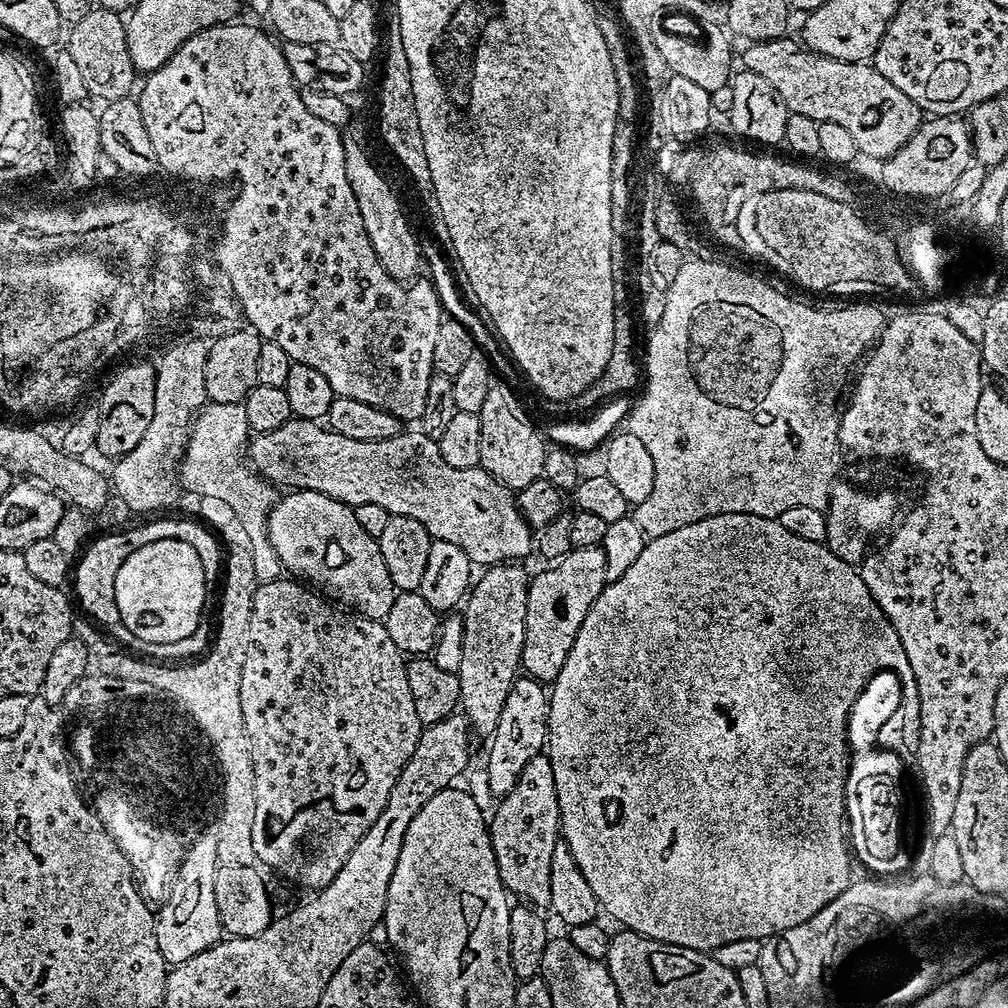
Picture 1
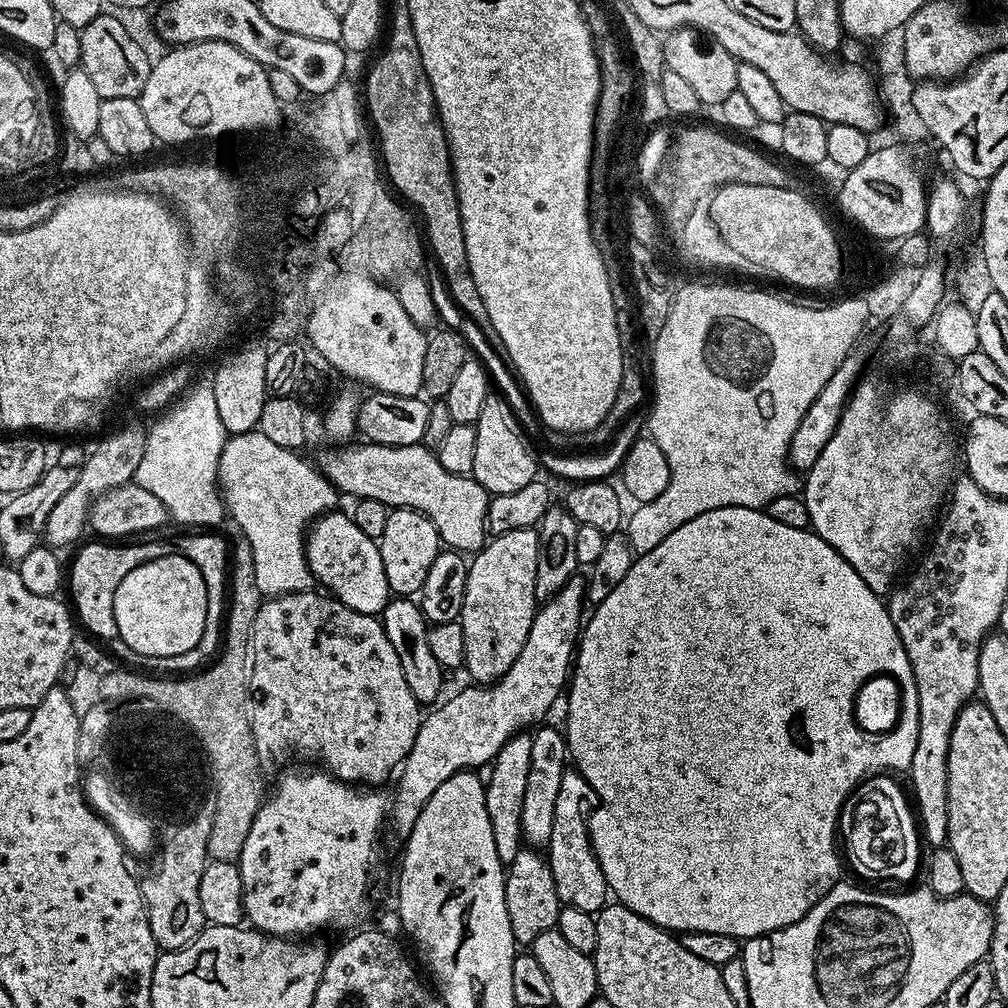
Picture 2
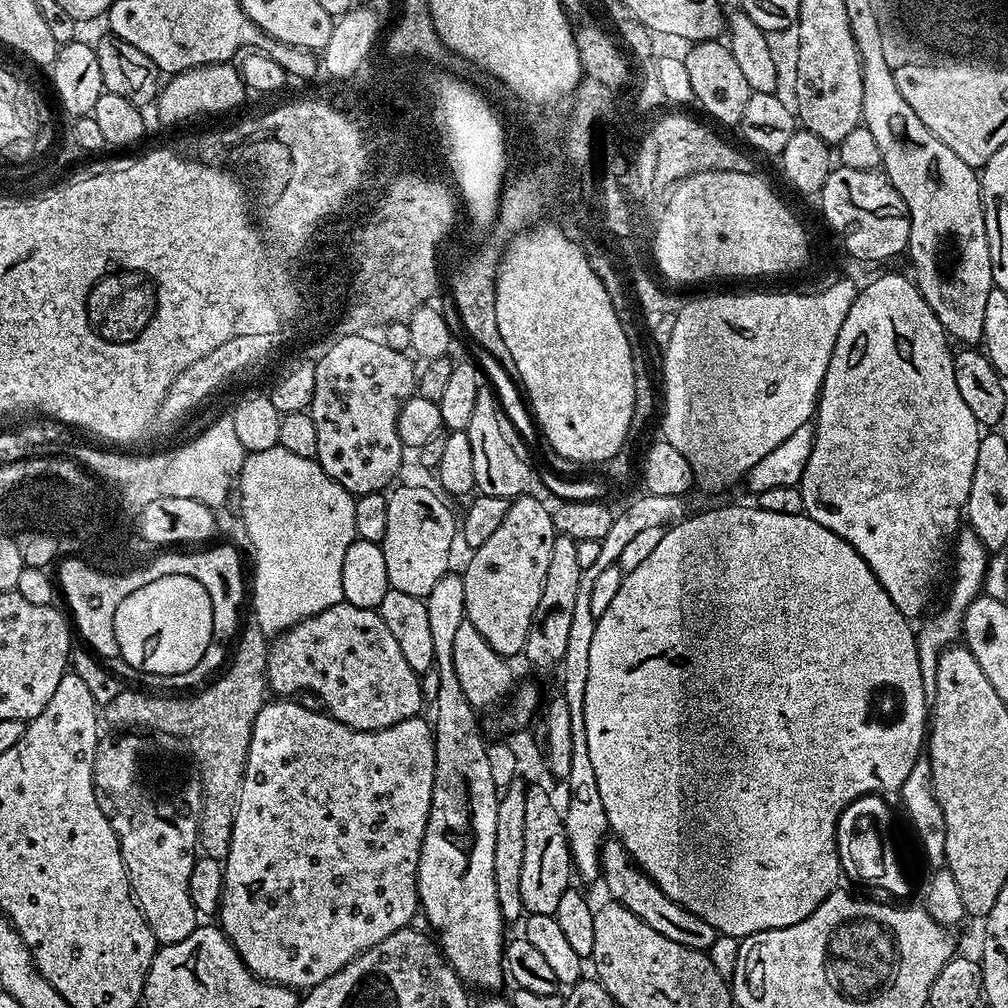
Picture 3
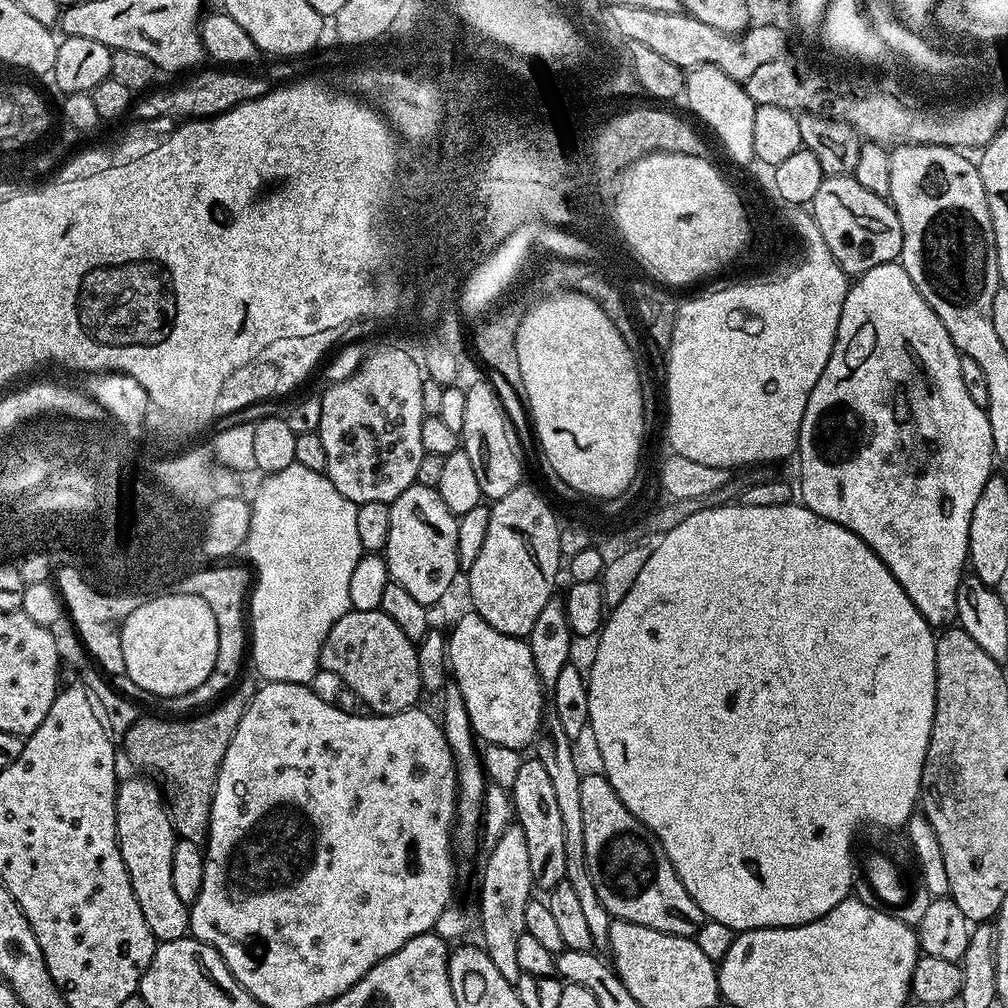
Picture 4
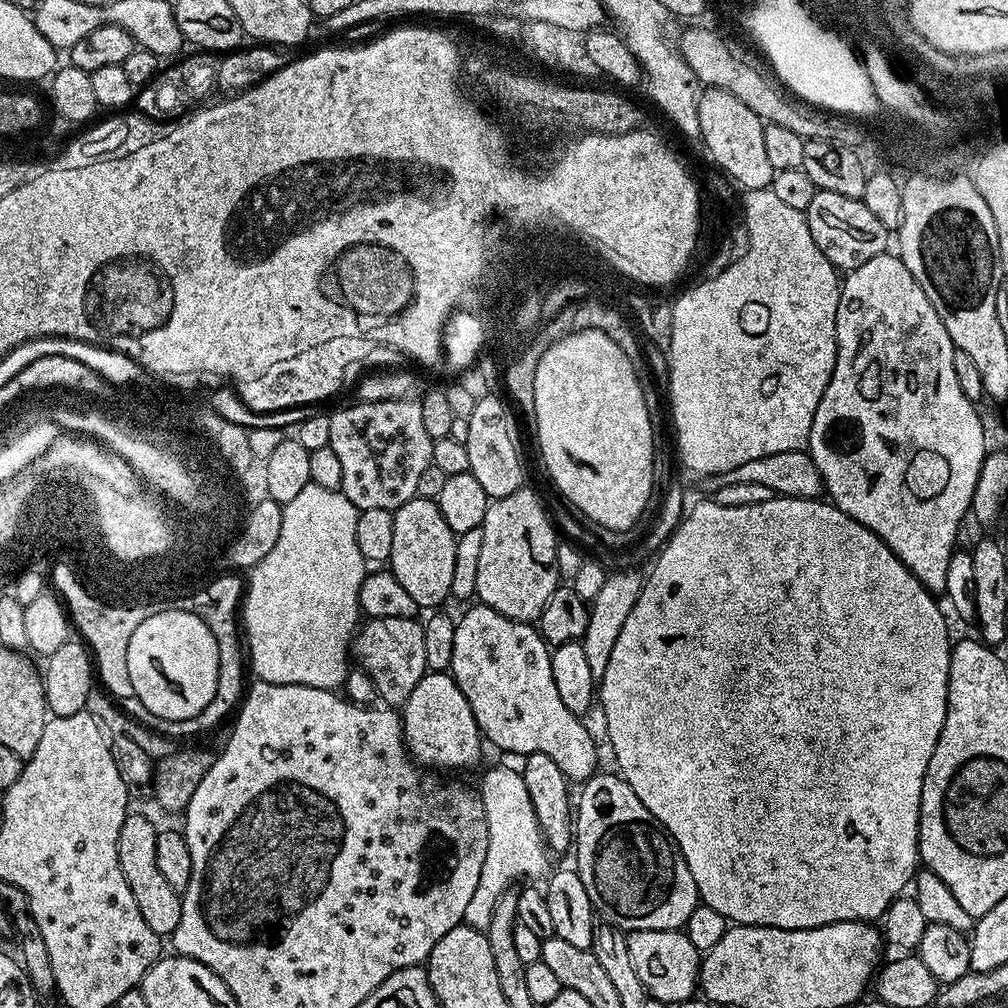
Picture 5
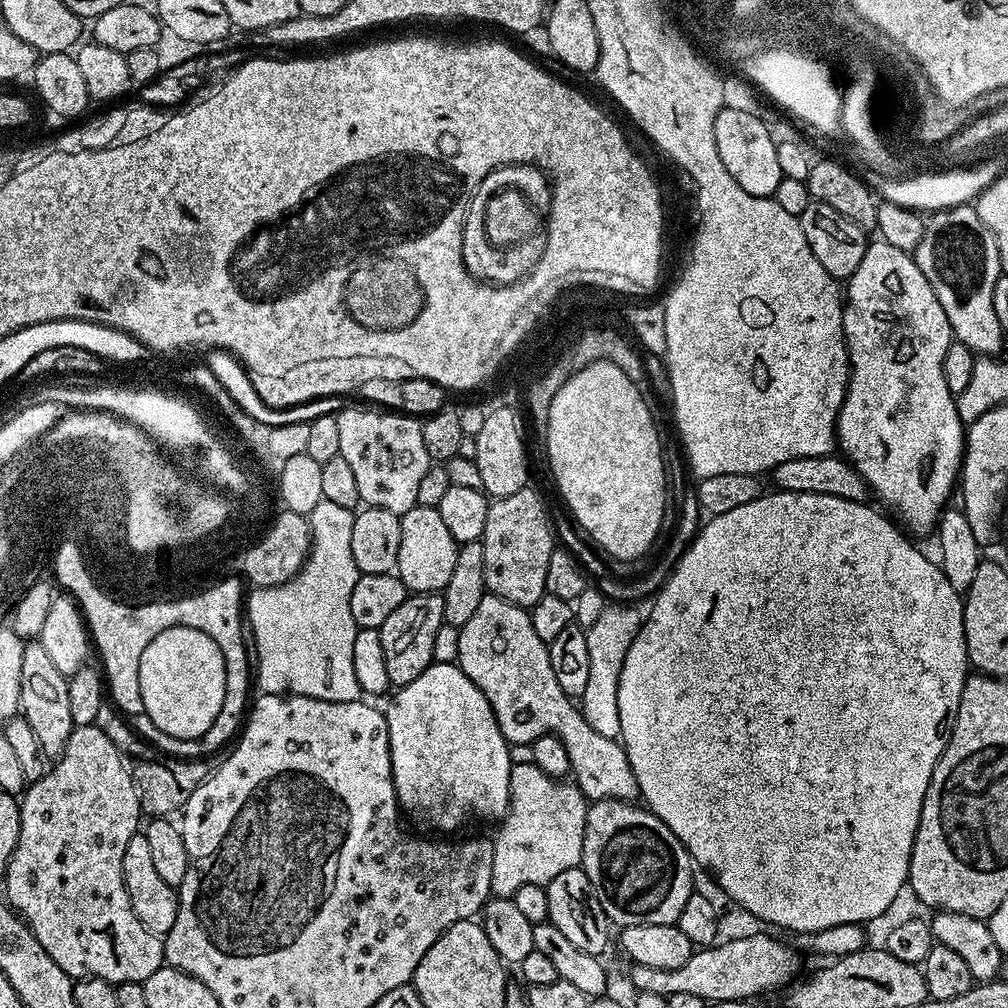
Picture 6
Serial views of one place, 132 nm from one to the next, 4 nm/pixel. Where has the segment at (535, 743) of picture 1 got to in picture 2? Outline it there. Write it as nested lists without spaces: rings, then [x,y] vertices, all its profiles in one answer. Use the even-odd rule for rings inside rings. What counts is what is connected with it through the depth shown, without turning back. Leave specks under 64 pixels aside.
[[[528,734],[511,736],[492,760],[493,770],[486,779],[486,814],[490,814],[490,826],[494,830],[494,846],[498,846],[498,858],[504,865],[514,862],[522,848],[520,823],[522,822],[522,798],[526,794],[526,777],[530,774],[530,746]]]

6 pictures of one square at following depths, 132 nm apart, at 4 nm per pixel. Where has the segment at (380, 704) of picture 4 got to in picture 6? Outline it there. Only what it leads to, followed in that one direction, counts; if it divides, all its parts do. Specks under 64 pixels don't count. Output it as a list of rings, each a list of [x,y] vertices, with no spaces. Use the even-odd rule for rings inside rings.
[[[438,592],[412,594],[378,630],[380,652],[384,655],[384,672],[392,686],[409,684],[433,664],[434,636],[438,628],[445,624],[442,606],[444,597]]]

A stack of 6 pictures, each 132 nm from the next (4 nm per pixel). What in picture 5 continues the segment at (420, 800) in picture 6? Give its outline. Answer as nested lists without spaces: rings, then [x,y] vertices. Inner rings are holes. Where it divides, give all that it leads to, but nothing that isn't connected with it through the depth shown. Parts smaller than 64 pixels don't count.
[[[429,671],[418,682],[418,686],[414,686],[410,698],[402,705],[402,723],[408,754],[417,765],[432,770],[464,768],[480,756],[482,737],[474,710],[470,710],[466,694],[458,690],[456,679],[447,671]]]

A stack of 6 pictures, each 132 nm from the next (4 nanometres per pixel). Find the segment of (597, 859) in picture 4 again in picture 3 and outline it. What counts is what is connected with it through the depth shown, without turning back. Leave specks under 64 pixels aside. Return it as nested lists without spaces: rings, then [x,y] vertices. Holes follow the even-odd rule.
[[[615,838],[605,839],[600,852],[600,875],[602,883],[608,887],[608,892],[615,903],[626,906],[630,914],[642,918],[646,926],[651,926],[662,934],[662,938],[670,938],[670,942],[678,942],[687,948],[693,948],[699,952],[707,952],[710,946],[714,946],[718,935],[716,928],[710,926],[698,914],[686,910],[674,898],[667,896],[658,885],[656,885],[648,875],[632,863],[630,855],[619,840]]]

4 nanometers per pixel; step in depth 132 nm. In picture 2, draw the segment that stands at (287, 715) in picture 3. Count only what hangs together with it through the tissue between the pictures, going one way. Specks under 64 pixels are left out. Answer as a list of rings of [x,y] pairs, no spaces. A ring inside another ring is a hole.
[[[316,771],[320,772],[288,772],[277,782],[276,789],[273,792],[271,789],[270,795],[256,811],[250,834],[246,834],[246,846],[242,846],[238,867],[244,887],[244,914],[251,927],[270,936],[304,938],[312,934],[308,932],[316,932],[319,928],[344,928],[347,924],[358,923],[372,908],[368,901],[368,887],[375,882],[376,871],[380,868],[380,831],[386,828],[386,817],[390,812],[389,797],[384,797],[375,787],[357,786],[346,780],[338,780],[327,771]]]

